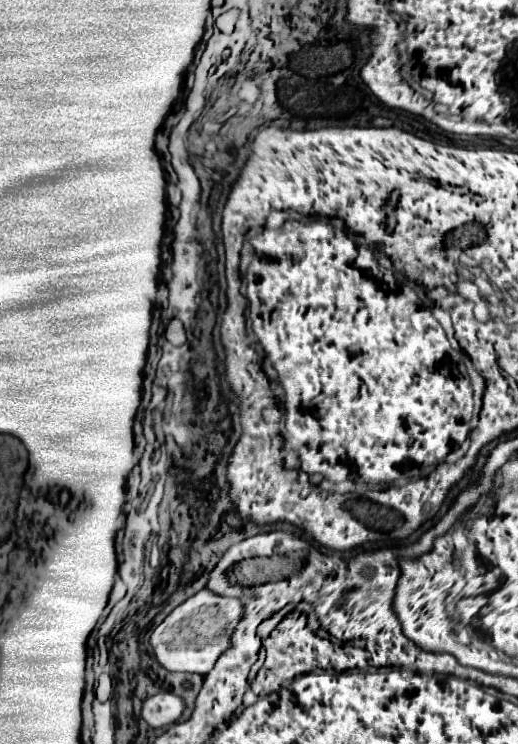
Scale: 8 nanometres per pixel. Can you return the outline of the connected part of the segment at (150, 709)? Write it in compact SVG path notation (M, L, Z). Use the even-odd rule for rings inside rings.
M163 692L147 698L141 706L139 718L147 722L151 728L165 728L181 718L183 700L179 700L173 692Z

